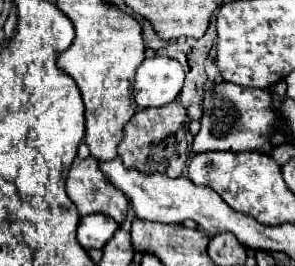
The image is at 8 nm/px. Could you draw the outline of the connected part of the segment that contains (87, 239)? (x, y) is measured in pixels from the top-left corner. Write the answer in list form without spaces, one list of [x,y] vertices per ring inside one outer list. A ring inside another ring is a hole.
[[[88,214],[88,216],[80,218],[78,242],[86,250],[102,248],[116,230],[118,230],[118,224],[110,216],[106,216],[106,214]]]

